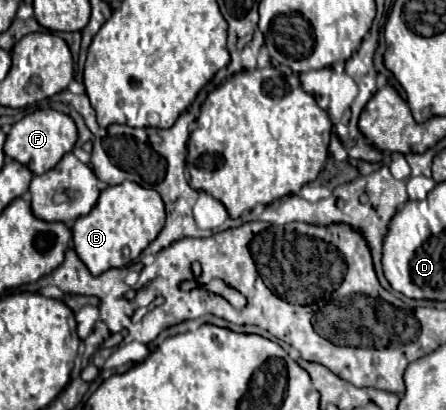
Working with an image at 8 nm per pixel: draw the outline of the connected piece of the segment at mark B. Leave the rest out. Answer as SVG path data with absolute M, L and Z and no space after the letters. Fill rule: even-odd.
M124 181L120 185L106 187L100 193L94 211L90 211L90 215L84 215L82 219L76 219L72 227L74 249L82 263L88 267L88 271L92 275L100 275L106 269L124 267L126 261L136 259L162 231L164 221L166 213L162 197L154 189L144 189L138 183ZM124 247L130 249L128 259L124 259L122 255Z

